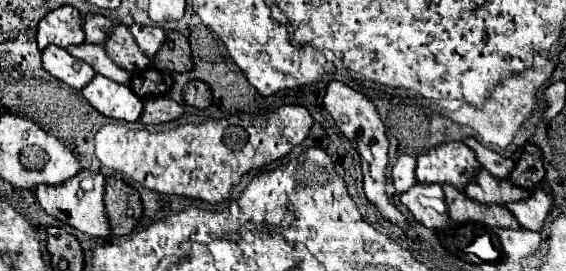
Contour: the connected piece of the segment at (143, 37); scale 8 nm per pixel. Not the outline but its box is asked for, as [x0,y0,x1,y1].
[130,23,164,57]

